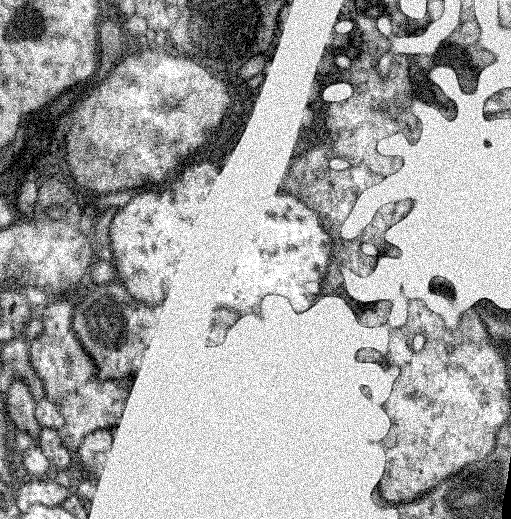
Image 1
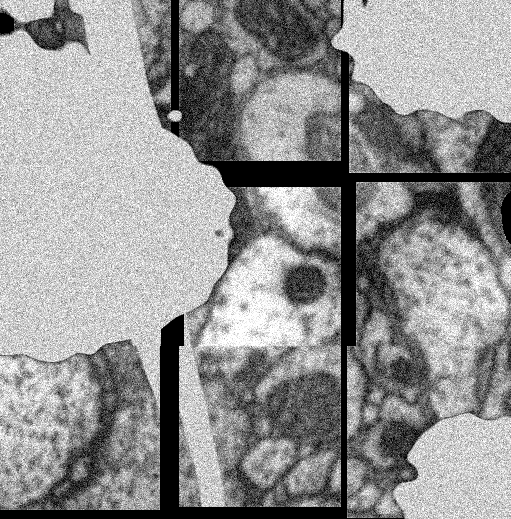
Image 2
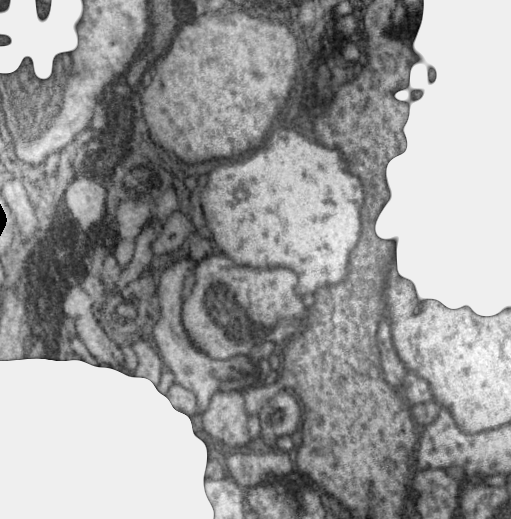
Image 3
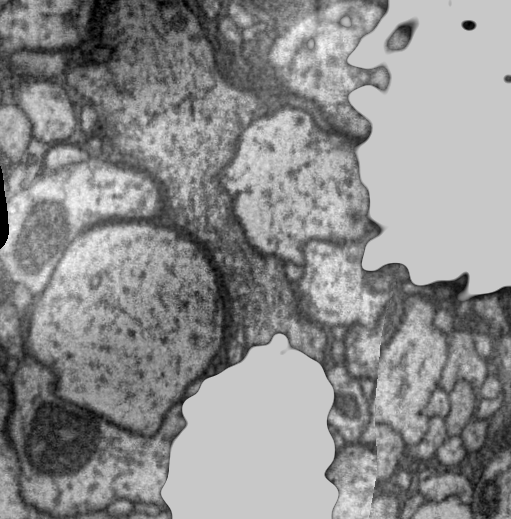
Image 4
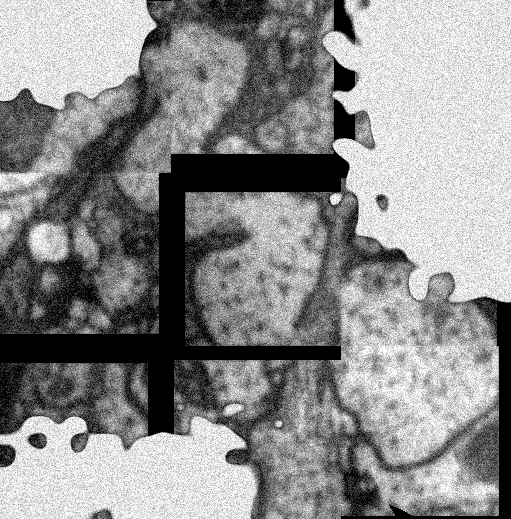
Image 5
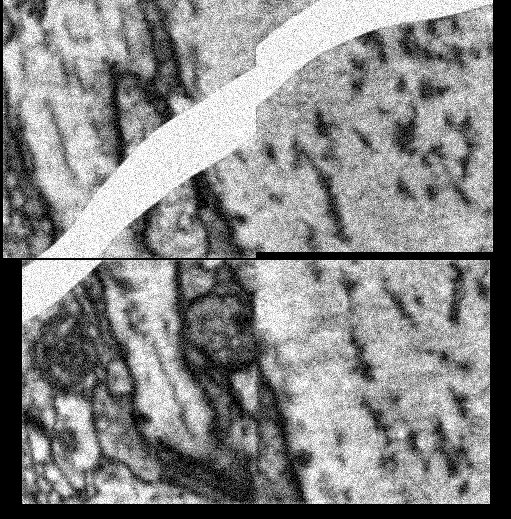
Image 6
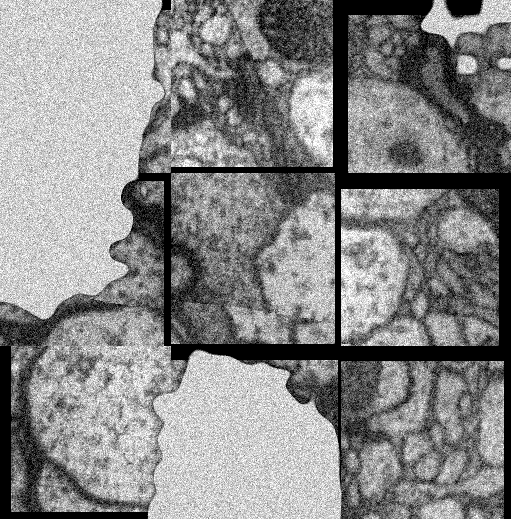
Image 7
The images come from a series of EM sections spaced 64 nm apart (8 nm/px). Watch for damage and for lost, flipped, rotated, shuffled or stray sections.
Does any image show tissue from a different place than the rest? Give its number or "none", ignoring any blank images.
6

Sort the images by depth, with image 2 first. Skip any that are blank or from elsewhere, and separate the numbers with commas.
2, 7, 3, 5, 1, 4

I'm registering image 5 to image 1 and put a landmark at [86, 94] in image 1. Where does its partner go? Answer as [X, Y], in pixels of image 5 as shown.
[136, 130]

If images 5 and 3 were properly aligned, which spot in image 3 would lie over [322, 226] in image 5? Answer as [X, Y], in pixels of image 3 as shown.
[359, 175]

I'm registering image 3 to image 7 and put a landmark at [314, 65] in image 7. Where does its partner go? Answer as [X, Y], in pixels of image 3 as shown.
[265, 12]

